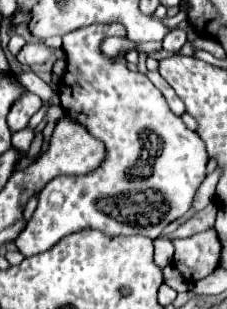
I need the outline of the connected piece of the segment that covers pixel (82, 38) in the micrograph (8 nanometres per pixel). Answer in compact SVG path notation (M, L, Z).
M91 24L63 36L63 52L67 54L67 72L57 84L61 108L73 122L79 122L93 138L105 144L105 158L101 164L81 176L57 176L45 184L37 210L17 238L17 248L25 256L35 256L49 250L63 236L83 230L99 228L105 234L147 234L157 238L163 228L181 218L191 208L191 198L205 180L205 166L209 162L207 150L197 132L189 130L179 116L175 116L163 94L141 72L131 72L125 58L109 58L101 52L101 42L109 36L127 36L121 24Z

